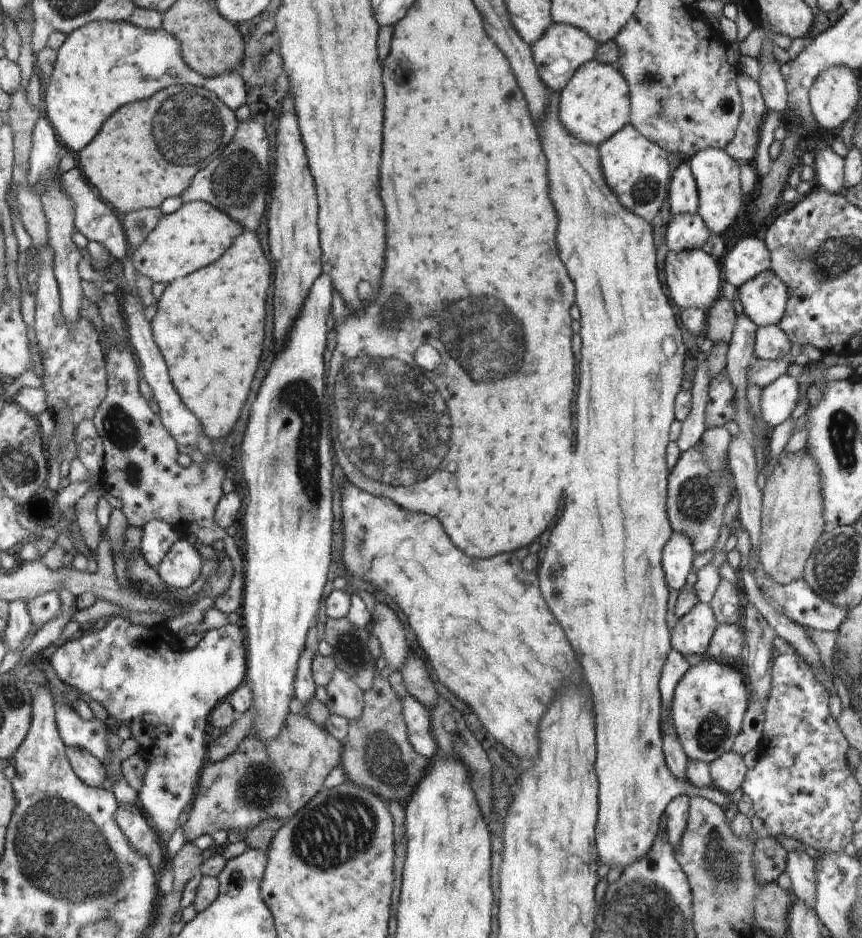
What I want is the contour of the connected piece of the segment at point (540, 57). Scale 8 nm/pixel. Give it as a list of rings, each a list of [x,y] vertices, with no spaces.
[[[556,23],[556,26],[552,26],[552,30],[548,30],[548,34],[544,34],[544,38],[540,37],[539,39],[540,42],[536,41],[534,45],[531,45],[531,49],[534,51],[535,65],[547,88],[558,93],[570,84],[570,80],[578,72],[579,66],[594,58],[599,45],[587,31],[563,23]]]

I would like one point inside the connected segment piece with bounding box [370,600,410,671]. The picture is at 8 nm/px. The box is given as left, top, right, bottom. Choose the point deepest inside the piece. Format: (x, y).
(384, 626)

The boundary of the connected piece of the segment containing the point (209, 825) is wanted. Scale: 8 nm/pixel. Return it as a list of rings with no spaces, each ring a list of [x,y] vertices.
[[[292,712],[284,725],[283,732],[274,740],[264,742],[260,740],[252,728],[249,734],[236,746],[236,752],[222,762],[210,761],[204,769],[203,778],[200,778],[197,798],[190,813],[190,818],[184,825],[186,838],[193,842],[196,838],[208,834],[216,834],[219,830],[226,832],[245,832],[254,830],[256,826],[269,818],[287,820],[298,813],[304,805],[309,804],[312,797],[323,788],[326,776],[332,768],[340,765],[343,760],[342,748],[334,736],[326,732],[314,719],[304,713]]]

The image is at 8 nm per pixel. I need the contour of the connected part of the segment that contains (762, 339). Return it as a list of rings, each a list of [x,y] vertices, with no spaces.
[[[780,324],[757,327],[754,354],[758,359],[778,360],[789,354],[793,343]]]

